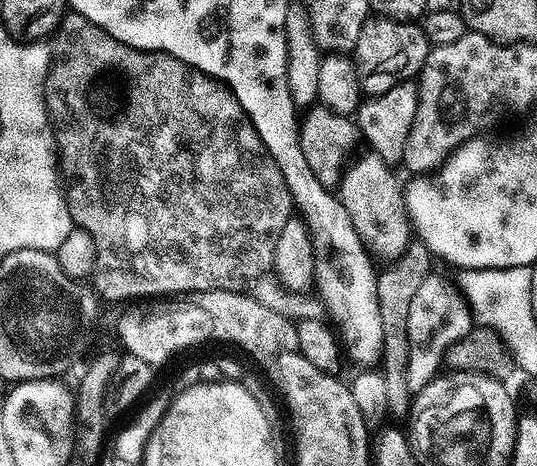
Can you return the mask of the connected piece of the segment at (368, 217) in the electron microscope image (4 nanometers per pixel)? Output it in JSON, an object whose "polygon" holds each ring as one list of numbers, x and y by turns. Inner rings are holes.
{"polygon":[[365,151,358,161,350,160,345,165,339,182,341,202,347,215,351,215,351,223,355,223,355,231,359,231,359,239,365,244,370,254,389,257,385,259,399,257,411,245,411,241,409,241,411,222,409,212,405,209,405,190,402,182,397,182,397,177,393,172,395,172,394,166,388,165,380,155,372,151]]}

